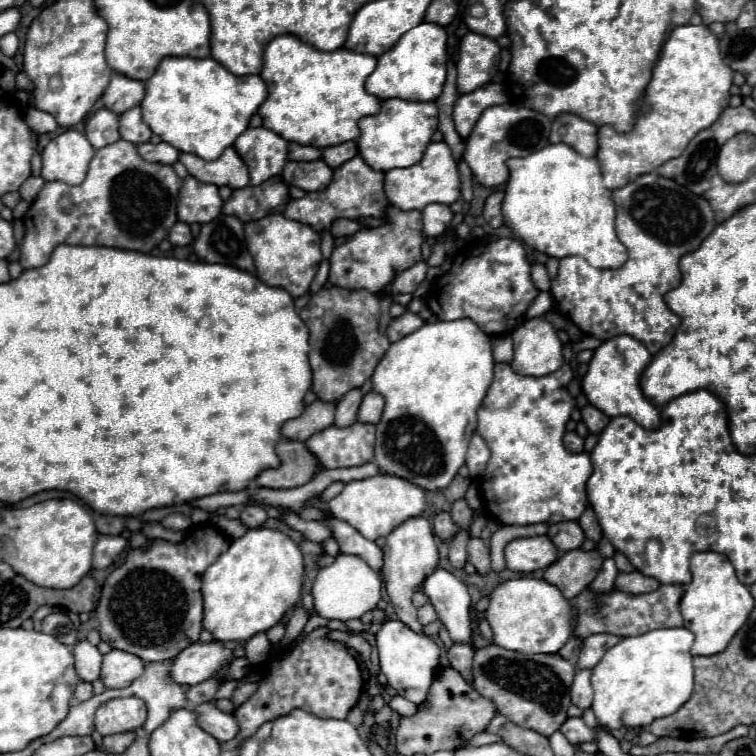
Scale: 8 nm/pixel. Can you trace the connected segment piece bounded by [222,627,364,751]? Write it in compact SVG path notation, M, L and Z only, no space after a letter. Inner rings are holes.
M318 627L300 645L284 651L278 659L270 661L266 685L260 685L258 691L236 709L240 733L232 741L222 743L224 751L236 751L244 739L248 739L250 735L254 735L254 731L258 731L262 723L288 715L296 707L310 711L318 717L346 719L348 711L360 699L364 681L360 667L356 659L350 655L348 647L340 641L330 641L326 633L328 633L326 627Z

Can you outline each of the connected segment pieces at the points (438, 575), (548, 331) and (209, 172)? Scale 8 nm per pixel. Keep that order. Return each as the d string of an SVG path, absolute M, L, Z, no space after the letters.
M436 569L422 583L422 591L434 605L438 619L448 629L454 643L472 643L472 619L470 619L470 593L462 581L458 581L446 569Z
M544 317L524 321L512 333L514 359L512 367L518 373L542 377L562 367L562 341L556 335L554 325Z
M228 147L214 161L204 161L198 155L190 155L190 153L180 153L180 161L186 165L192 177L204 183L214 183L218 187L228 185L230 189L240 189L250 183L248 167L242 163L234 147Z

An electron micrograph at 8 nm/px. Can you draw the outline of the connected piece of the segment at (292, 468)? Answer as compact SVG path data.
M282 439L276 445L276 453L282 461L278 469L266 469L262 471L254 483L258 487L270 487L270 489L292 489L306 485L316 473L322 471L322 465L318 459L308 451L308 447L302 441Z

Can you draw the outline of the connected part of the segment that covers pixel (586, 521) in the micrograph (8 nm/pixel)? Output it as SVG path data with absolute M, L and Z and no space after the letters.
M590 505L586 507L586 511L582 513L582 517L580 517L578 521L580 521L580 527L584 529L586 537L598 543L598 541L600 541L600 537L602 537L602 531L600 531L600 525L598 525L596 515L594 515L594 511L592 511L592 507L590 507Z

